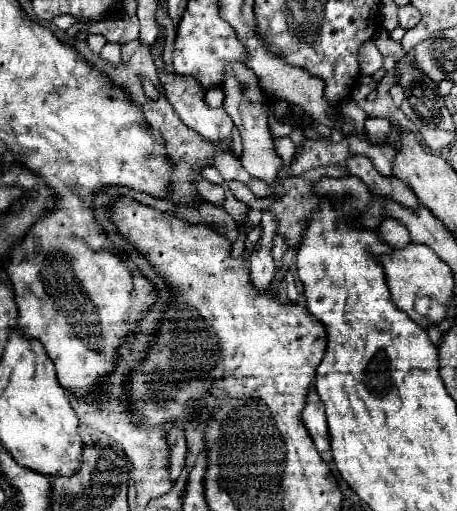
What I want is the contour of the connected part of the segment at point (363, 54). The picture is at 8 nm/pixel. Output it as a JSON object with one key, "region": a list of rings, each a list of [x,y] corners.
{"region":[[[364,41],[358,51],[358,61],[360,69],[364,75],[374,75],[382,67],[382,53],[376,49],[374,41]]]}

